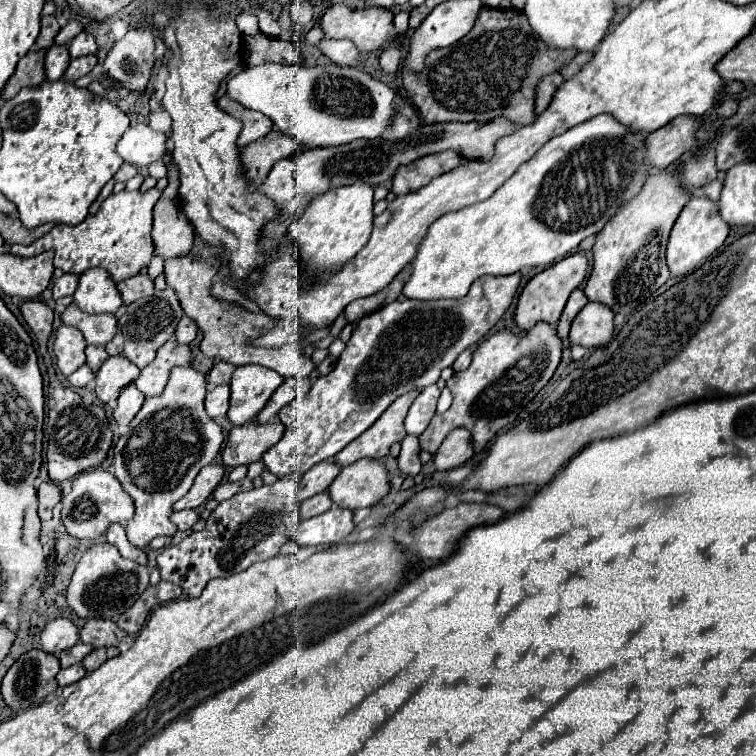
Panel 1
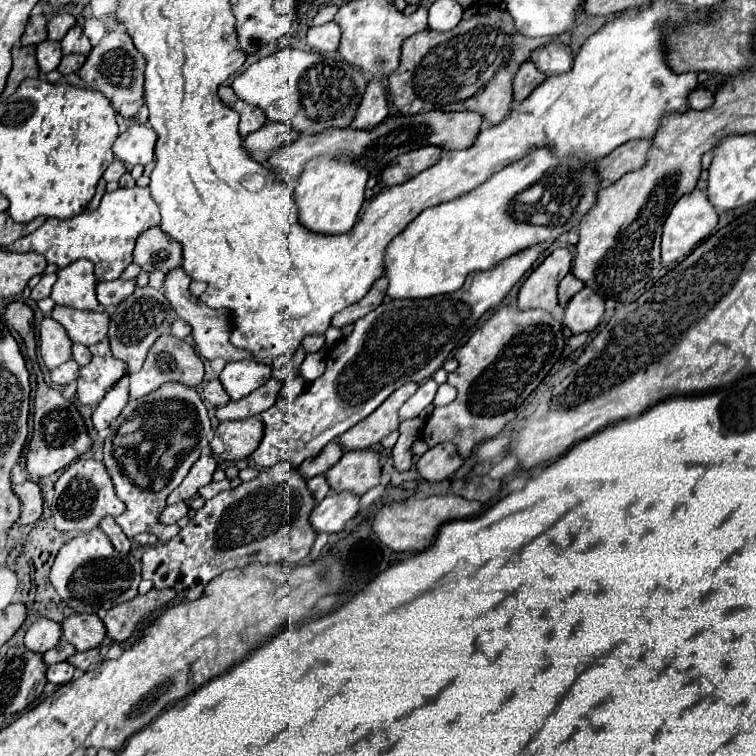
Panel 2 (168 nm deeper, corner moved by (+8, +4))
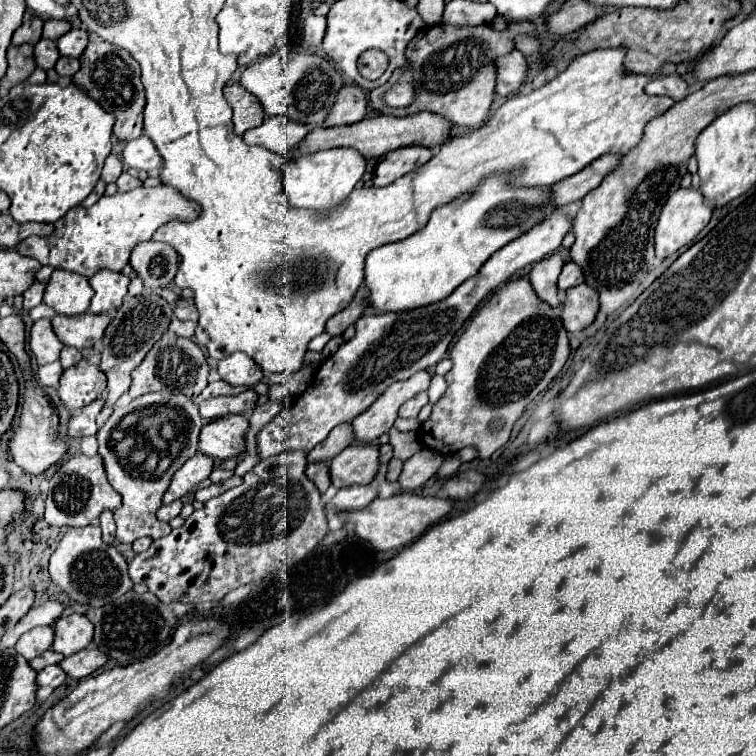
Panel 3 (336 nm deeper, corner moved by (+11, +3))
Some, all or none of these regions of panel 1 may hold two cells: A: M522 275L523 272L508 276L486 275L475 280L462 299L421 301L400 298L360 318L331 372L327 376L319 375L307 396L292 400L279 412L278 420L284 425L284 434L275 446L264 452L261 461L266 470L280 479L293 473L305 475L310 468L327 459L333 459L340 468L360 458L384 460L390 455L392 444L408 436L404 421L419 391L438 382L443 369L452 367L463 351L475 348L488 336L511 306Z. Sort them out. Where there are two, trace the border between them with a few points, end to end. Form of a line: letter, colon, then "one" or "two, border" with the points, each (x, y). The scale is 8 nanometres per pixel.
A: two, border (418, 391), (407, 391), (399, 395), (371, 426), (331, 458)

